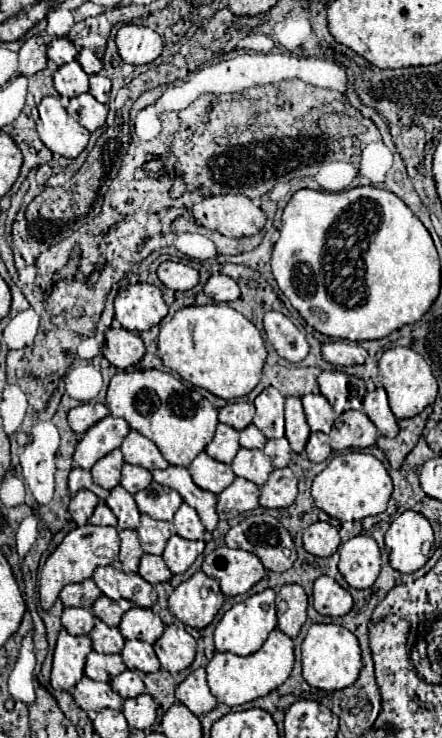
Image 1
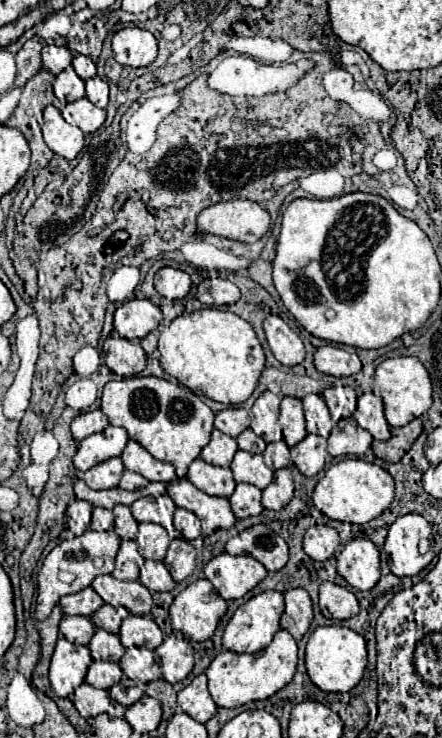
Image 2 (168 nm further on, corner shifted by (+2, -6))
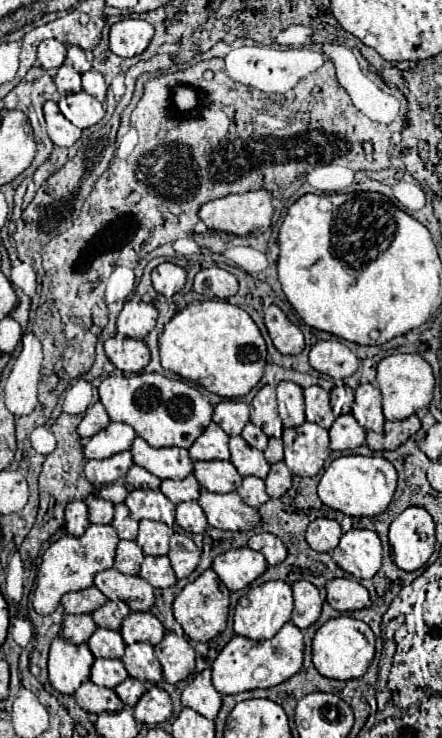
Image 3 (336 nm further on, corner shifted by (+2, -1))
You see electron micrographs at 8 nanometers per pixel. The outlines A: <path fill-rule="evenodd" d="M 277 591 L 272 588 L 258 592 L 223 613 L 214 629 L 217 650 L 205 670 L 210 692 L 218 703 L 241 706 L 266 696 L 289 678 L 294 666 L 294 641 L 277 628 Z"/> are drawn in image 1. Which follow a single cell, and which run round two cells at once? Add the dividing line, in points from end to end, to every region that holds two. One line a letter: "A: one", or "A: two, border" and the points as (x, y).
A: two, border (276, 626), (267, 635), (263, 643), (252, 653), (238, 655), (231, 651), (217, 652)

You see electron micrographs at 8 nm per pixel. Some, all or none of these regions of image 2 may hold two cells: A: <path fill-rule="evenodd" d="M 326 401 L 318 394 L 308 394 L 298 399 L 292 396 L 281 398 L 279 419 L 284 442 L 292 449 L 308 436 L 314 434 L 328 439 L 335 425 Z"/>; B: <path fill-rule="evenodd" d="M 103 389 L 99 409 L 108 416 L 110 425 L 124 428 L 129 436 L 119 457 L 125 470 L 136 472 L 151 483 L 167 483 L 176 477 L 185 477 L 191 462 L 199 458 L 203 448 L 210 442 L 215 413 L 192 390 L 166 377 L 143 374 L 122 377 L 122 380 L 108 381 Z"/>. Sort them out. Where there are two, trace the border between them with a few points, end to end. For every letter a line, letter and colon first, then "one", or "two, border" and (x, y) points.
A: two, border (301, 399), (304, 425), (309, 433)
B: two, border (129, 439), (137, 441), (157, 459), (167, 461), (173, 467), (176, 476)

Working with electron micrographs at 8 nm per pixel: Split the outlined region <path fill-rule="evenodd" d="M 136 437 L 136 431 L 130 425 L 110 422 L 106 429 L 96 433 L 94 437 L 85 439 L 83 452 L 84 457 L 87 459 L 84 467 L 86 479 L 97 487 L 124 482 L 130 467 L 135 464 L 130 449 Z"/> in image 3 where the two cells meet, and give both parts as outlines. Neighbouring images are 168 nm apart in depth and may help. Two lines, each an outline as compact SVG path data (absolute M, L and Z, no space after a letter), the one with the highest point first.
M110 422L106 429L96 433L94 437L84 441L83 452L87 460L108 459L121 451L132 448L136 431L130 425L120 422Z
M121 451L108 459L87 460L84 467L86 479L97 487L124 482L130 467L134 465L132 453Z

